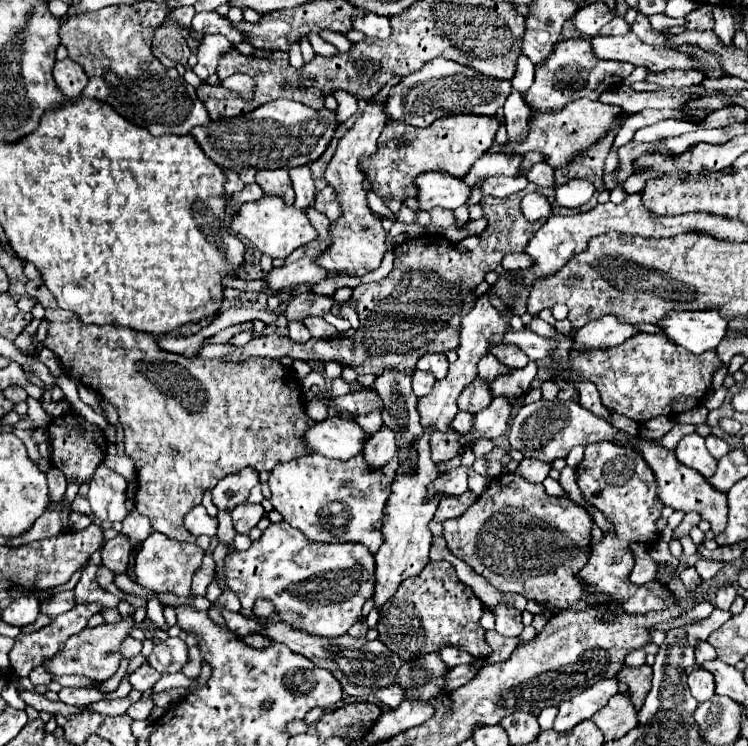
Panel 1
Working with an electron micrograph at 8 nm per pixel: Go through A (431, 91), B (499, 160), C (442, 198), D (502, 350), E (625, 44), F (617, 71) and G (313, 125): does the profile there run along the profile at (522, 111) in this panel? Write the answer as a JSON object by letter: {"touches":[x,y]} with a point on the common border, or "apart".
{"A":{"touches":[507,97]},"B":"apart","C":"apart","D":"apart","E":"apart","F":{"touches":[525,101]},"G":"apart"}

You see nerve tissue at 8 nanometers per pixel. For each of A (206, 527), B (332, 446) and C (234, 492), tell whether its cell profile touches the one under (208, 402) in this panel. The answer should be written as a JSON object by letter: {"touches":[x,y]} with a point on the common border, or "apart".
{"A":{"touches":[185,517]},"B":{"touches":[303,441]},"C":{"touches":[236,472]}}

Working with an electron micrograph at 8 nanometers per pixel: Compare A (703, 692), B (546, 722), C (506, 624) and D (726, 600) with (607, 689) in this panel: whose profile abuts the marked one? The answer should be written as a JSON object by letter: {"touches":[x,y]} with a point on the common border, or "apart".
{"A":"apart","B":{"touches":[555,716]},"C":"apart","D":"apart"}

